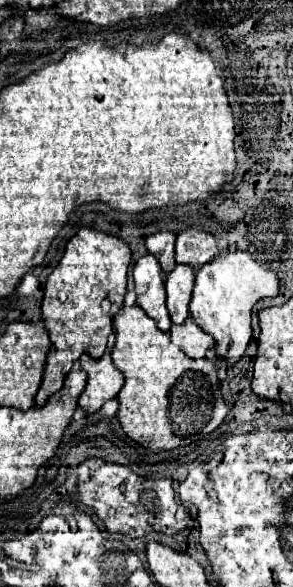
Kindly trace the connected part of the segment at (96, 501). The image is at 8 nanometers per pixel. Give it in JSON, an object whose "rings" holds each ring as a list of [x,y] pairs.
{"rings":[[[87,457],[81,465],[77,465],[75,471],[79,477],[79,501],[95,509],[109,533],[127,533],[129,537],[143,537],[149,531],[163,531],[165,535],[175,535],[177,531],[187,527],[191,519],[189,509],[175,501],[171,485],[173,481],[169,477],[147,479],[133,473],[127,465],[109,463],[99,457]]]}

